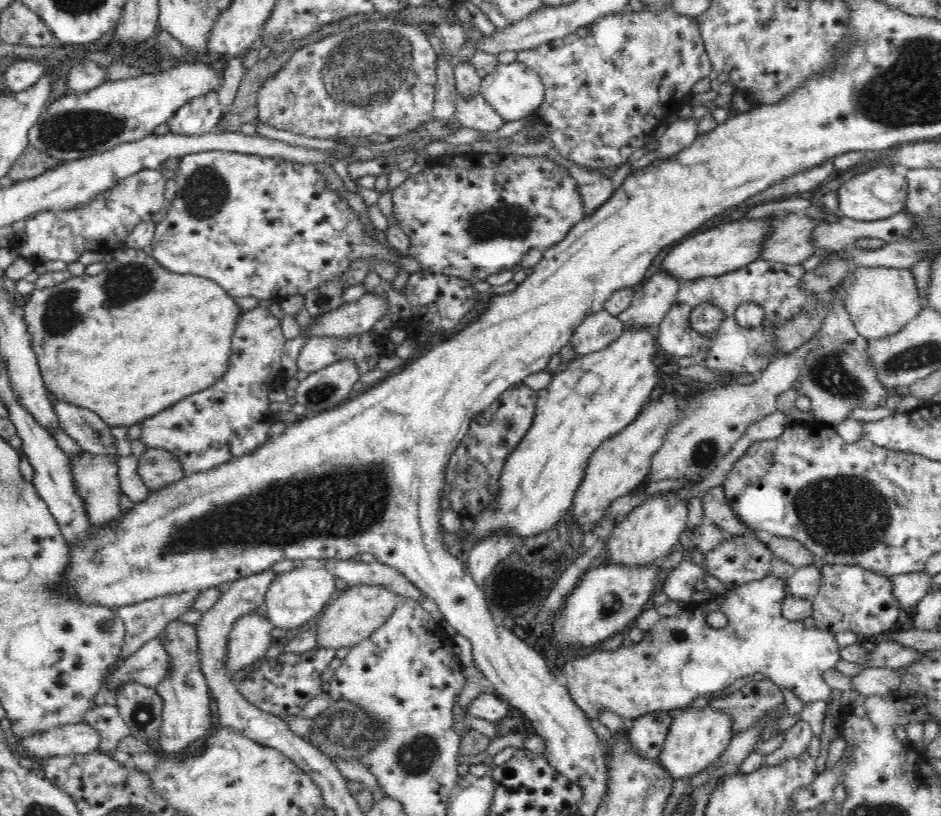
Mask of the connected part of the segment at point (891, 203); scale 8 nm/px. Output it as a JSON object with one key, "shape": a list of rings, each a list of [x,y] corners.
{"shape":[[[892,165],[872,168],[858,174],[839,188],[839,211],[843,216],[857,221],[873,221],[888,218],[905,210],[907,201],[907,179],[896,172]]]}

